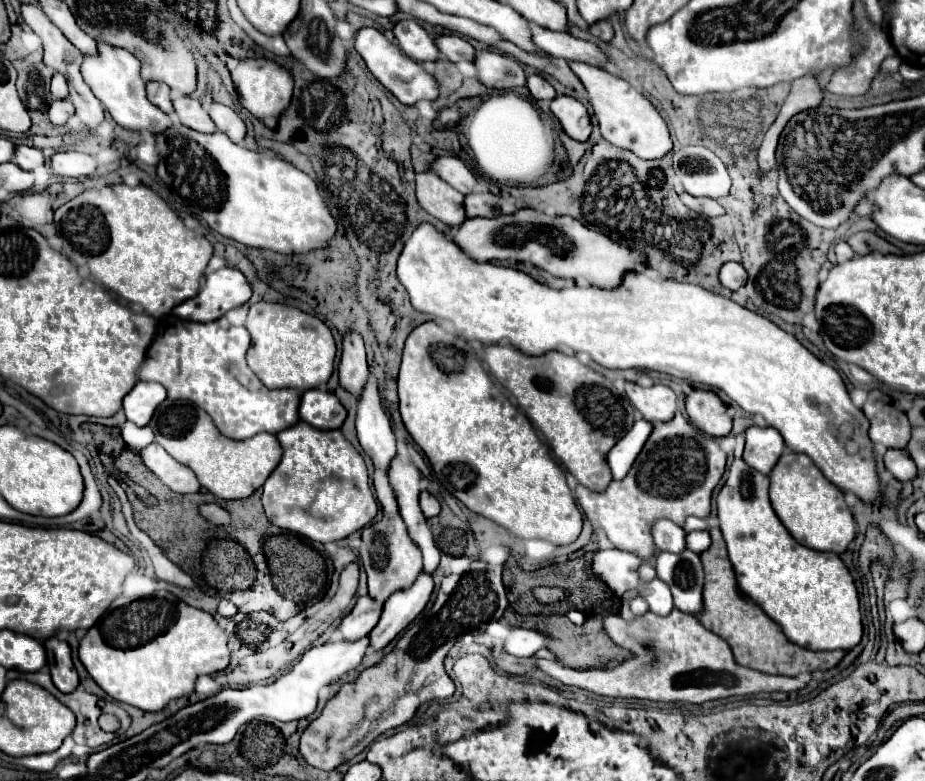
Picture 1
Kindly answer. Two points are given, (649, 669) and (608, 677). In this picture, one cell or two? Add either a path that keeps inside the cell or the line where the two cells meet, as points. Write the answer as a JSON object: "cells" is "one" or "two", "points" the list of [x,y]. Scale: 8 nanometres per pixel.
{"cells":"one","points":[[628,680]]}

